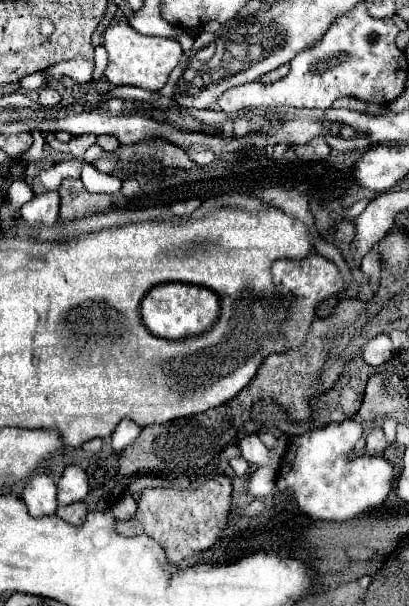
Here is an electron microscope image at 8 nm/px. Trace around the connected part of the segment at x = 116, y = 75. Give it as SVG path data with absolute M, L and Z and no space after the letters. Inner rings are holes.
M122 22L106 28L104 48L108 50L108 66L104 70L104 76L112 86L130 84L130 86L140 86L152 92L158 92L166 84L170 72L174 70L174 66L180 62L180 56L182 56L182 48L176 40L144 36L136 32L132 26Z

